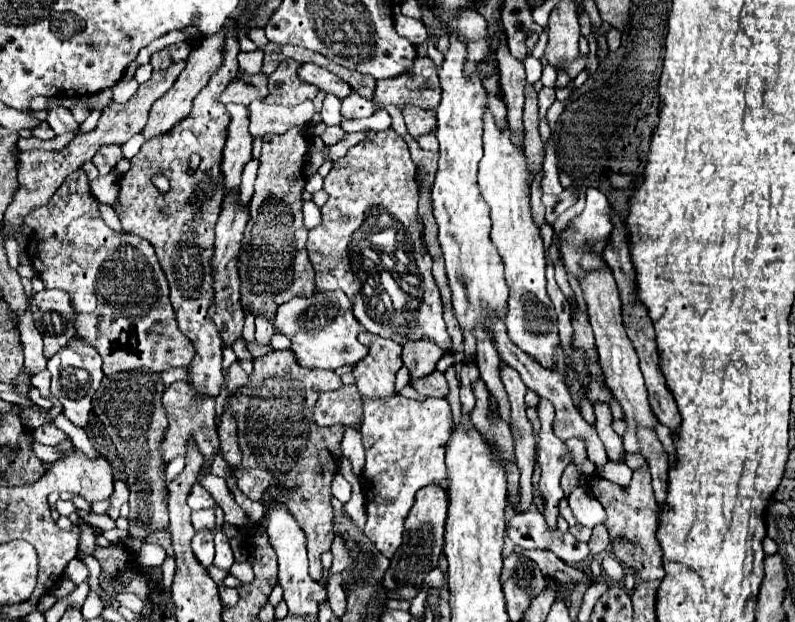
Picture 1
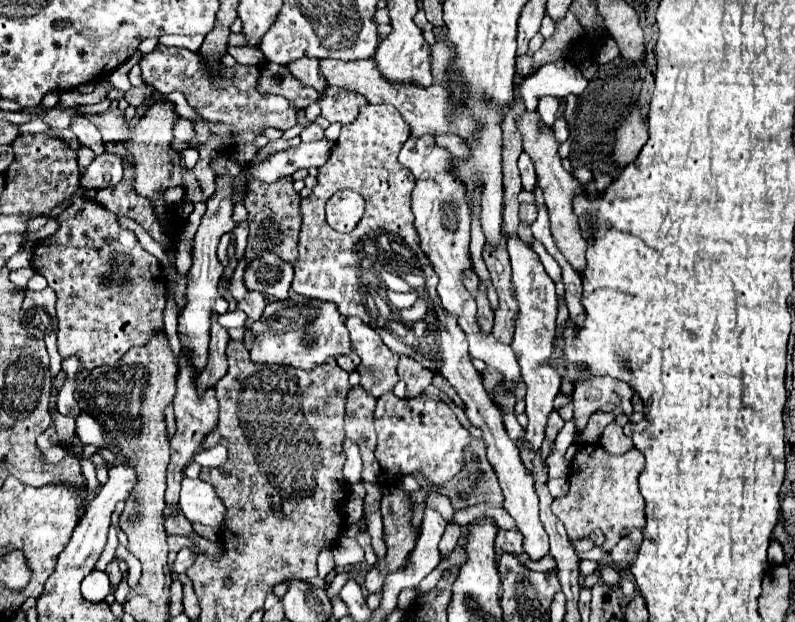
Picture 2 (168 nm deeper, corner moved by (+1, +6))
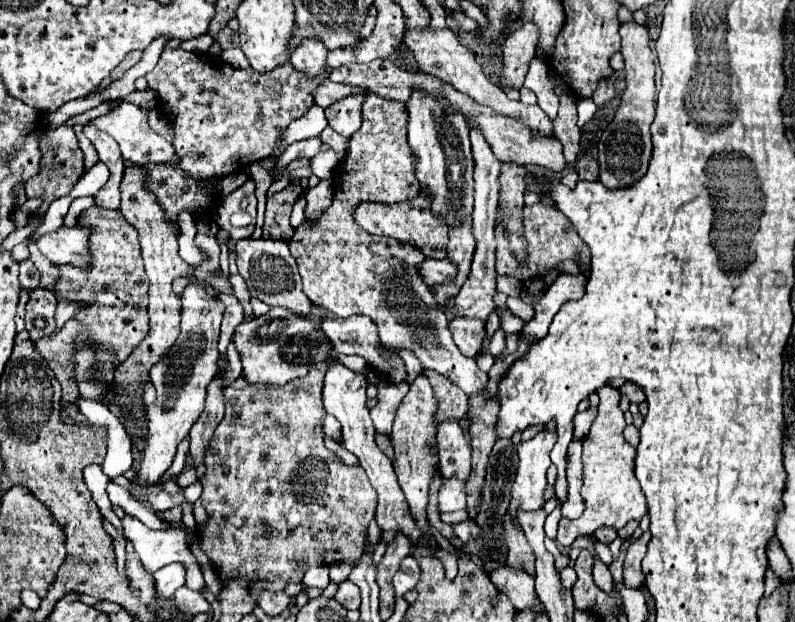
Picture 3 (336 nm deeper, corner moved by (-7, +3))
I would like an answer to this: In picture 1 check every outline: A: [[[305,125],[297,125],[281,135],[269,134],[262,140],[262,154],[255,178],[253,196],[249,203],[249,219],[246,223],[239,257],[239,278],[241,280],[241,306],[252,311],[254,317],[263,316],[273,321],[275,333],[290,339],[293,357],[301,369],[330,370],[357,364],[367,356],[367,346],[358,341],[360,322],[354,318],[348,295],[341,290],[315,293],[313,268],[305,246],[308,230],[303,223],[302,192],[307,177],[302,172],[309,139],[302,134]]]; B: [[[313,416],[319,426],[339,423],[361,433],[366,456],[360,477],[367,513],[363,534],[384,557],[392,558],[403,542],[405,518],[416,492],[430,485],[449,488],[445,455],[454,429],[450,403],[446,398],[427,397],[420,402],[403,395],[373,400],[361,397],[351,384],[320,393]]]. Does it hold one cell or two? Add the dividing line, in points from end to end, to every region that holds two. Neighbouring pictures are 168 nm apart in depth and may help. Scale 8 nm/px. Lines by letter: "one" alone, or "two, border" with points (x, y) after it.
A: two, border (315, 293), (307, 297), (295, 296), (285, 301), (276, 310), (272, 318), (273, 320)
B: two, border (361, 397), (363, 418), (361, 432)

